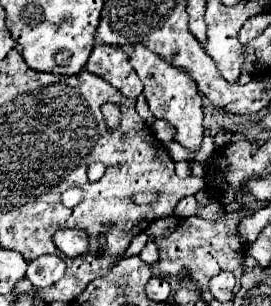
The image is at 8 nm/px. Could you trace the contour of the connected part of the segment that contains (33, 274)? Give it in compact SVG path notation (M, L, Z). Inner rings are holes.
M46 254L46 256L40 256L40 258L32 260L28 264L28 270L26 270L26 278L36 288L52 286L58 280L62 280L64 274L66 274L66 264L60 256L54 256L54 254Z

